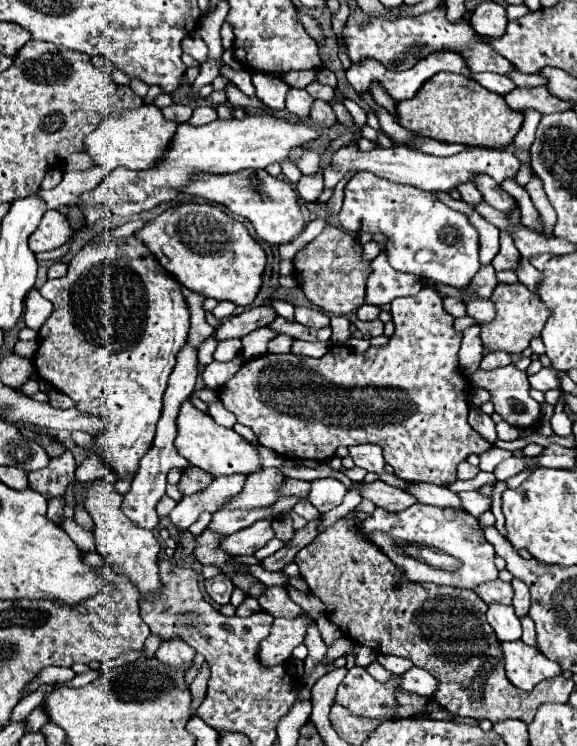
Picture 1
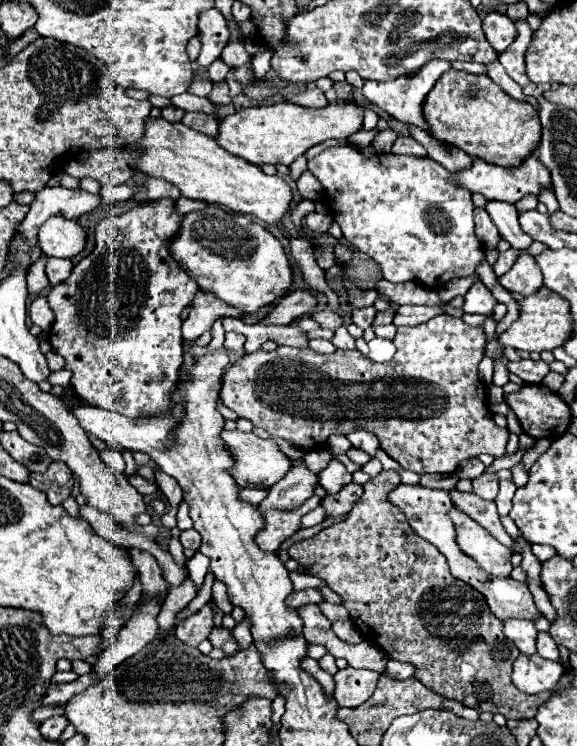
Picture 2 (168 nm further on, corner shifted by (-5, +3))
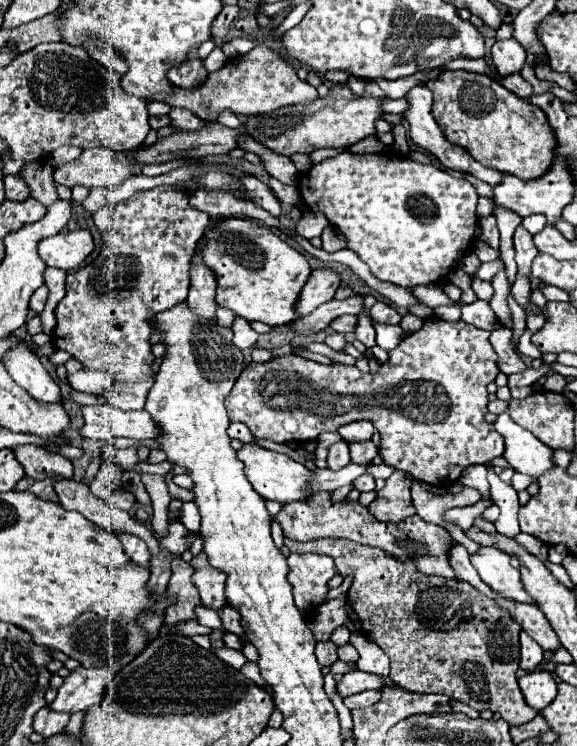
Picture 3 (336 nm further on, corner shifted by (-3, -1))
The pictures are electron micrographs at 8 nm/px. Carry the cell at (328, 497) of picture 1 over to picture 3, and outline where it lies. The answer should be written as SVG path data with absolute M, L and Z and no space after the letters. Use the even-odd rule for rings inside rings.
M342 440L338 444L332 444L328 448L328 468L330 470L340 470L350 464L350 454L348 454L348 442Z

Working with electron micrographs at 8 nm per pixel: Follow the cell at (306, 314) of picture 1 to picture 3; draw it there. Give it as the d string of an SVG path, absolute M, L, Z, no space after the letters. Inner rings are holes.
M340 316L340 318L336 318L332 324L330 324L330 328L334 330L334 332L340 332L340 334L346 334L346 332L354 332L354 326L358 324L358 316Z

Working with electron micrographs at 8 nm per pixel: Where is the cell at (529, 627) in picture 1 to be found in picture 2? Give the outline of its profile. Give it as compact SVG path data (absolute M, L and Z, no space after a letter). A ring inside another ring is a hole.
M538 632L538 638L536 638L536 652L538 652L542 658L560 662L558 646L556 646L556 642L550 638L548 632Z

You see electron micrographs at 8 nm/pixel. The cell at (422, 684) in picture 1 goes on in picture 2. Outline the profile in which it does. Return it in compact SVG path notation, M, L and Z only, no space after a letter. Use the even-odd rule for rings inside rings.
M388 660L388 664L386 664L386 674L392 678L400 678L400 680L414 678L414 672L416 672L416 668L412 664L396 662L396 660Z

